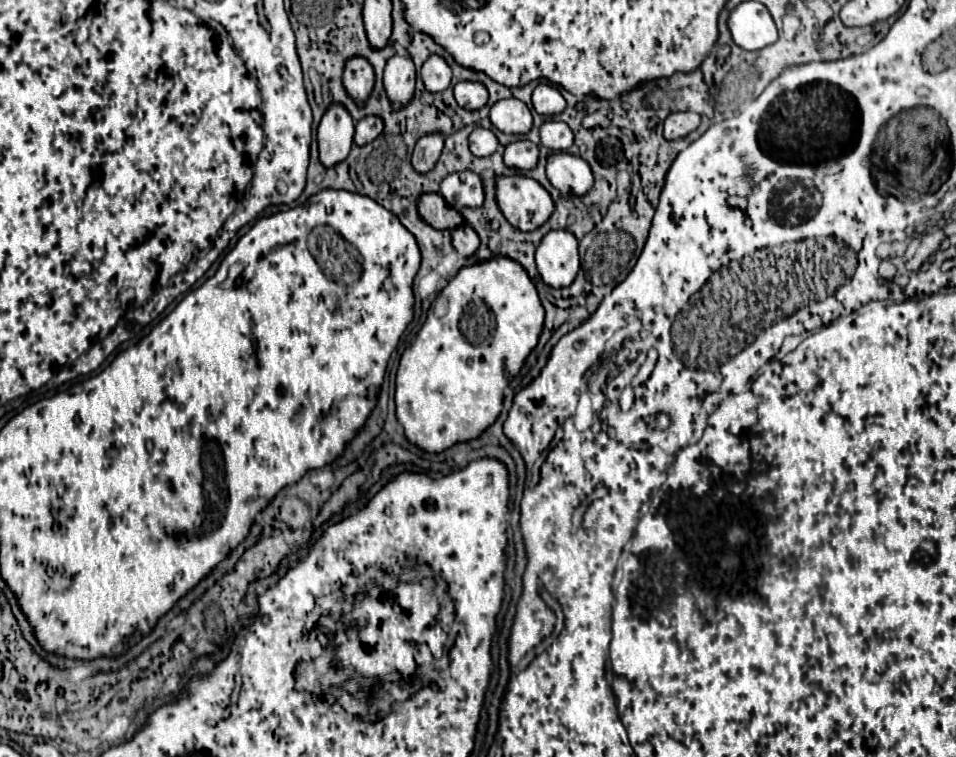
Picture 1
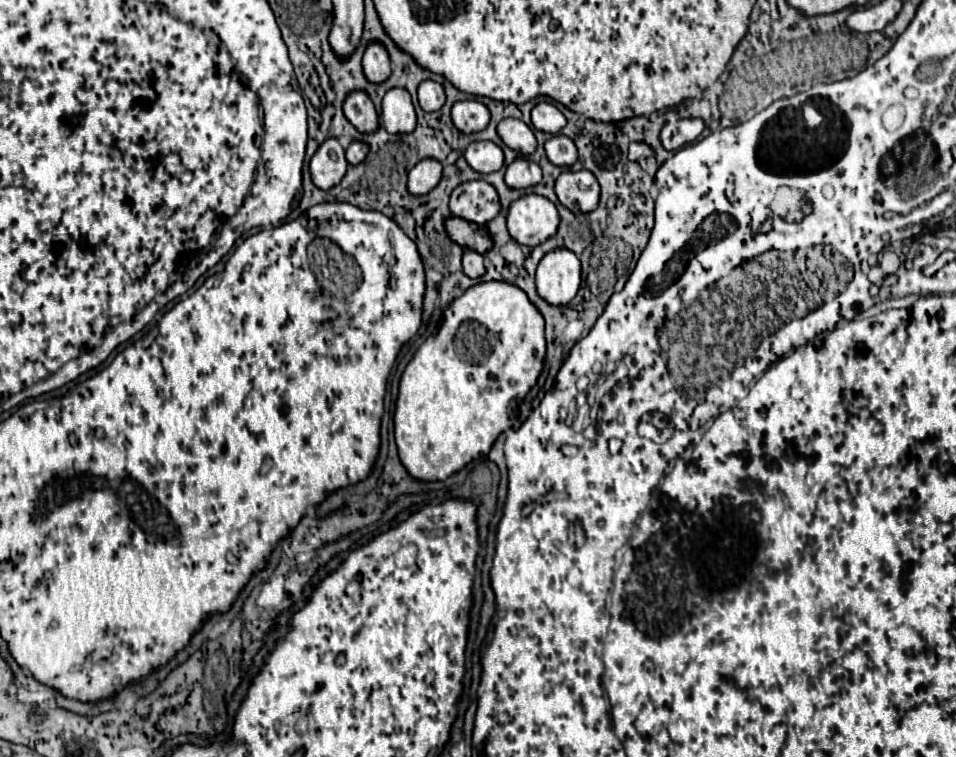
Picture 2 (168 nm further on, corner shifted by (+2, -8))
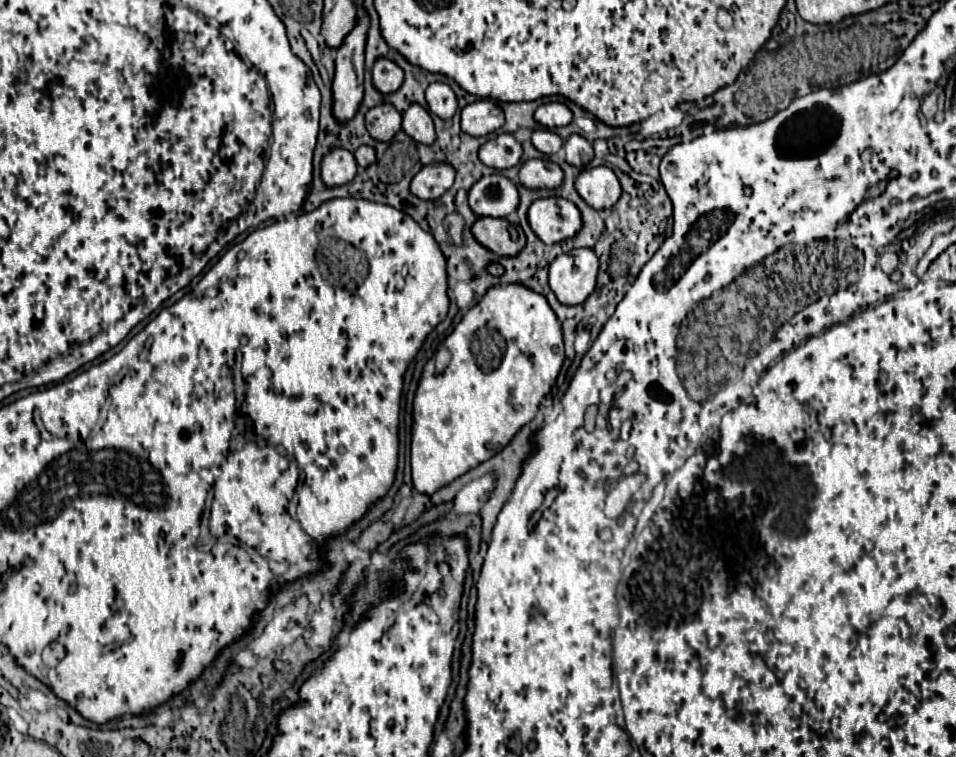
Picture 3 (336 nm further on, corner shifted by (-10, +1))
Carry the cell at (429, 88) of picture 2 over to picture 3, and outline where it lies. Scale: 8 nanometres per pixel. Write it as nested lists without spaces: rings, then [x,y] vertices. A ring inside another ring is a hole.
[[[435,82],[427,88],[427,106],[435,116],[441,116],[443,120],[449,120],[457,112],[457,98],[449,84]]]

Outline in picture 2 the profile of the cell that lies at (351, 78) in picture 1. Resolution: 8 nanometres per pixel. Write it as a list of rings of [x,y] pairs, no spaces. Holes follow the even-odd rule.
[[[353,91],[349,97],[345,97],[343,103],[345,117],[361,131],[361,133],[373,133],[379,127],[379,117],[375,113],[373,101],[365,91]]]

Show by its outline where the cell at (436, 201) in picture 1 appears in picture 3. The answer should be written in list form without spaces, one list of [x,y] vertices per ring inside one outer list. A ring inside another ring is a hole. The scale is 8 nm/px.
[[[477,218],[471,232],[473,236],[497,256],[517,256],[523,250],[523,242],[513,238],[513,224],[503,218]]]

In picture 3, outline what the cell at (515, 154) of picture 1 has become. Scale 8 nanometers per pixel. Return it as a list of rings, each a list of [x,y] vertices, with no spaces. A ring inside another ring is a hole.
[[[527,160],[521,166],[519,182],[531,190],[537,188],[553,190],[563,184],[563,170],[559,168],[559,164],[551,160]]]

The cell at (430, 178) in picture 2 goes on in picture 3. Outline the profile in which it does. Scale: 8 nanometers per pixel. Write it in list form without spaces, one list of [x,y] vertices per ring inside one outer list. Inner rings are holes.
[[[449,164],[423,166],[411,180],[411,194],[421,200],[435,200],[443,196],[455,180],[455,170]]]

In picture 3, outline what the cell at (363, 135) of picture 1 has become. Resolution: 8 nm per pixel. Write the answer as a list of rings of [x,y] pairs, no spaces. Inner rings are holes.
[[[359,146],[357,150],[355,150],[355,160],[357,160],[357,164],[359,166],[369,166],[369,164],[373,164],[373,160],[375,160],[375,150],[371,148],[371,146]]]

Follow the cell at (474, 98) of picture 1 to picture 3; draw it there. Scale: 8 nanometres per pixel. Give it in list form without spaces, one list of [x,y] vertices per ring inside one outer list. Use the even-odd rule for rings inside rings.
[[[477,100],[461,110],[461,130],[471,136],[485,136],[503,126],[503,110],[491,100]]]

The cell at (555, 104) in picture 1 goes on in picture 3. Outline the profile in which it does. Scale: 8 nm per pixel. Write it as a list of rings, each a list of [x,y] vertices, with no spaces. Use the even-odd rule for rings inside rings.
[[[549,102],[549,104],[541,104],[533,116],[541,126],[545,126],[547,130],[559,128],[559,126],[567,126],[573,116],[569,112],[569,108],[565,104],[559,102]]]

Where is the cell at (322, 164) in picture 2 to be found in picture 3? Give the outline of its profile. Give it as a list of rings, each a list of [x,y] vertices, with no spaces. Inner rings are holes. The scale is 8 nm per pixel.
[[[335,148],[321,162],[321,178],[327,188],[335,188],[347,184],[357,174],[355,156],[349,150]]]

